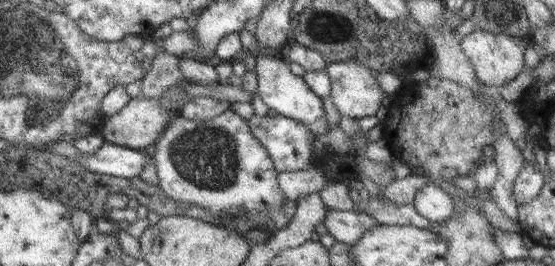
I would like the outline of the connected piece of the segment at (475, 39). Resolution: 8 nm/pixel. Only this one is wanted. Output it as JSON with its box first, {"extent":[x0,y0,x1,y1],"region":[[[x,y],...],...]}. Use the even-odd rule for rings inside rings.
{"extent":[459,29,529,88],"region":[[[474,29],[469,34],[462,36],[459,42],[462,52],[468,57],[482,85],[495,85],[499,88],[525,69],[523,51],[529,43],[526,39]]]}

